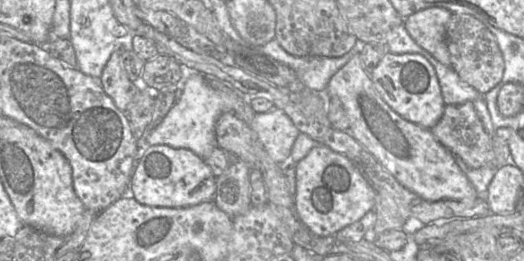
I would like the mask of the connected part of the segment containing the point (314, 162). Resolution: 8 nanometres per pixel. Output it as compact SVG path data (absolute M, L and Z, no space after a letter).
M315 144L309 153L295 163L296 193L293 208L299 220L317 236L333 236L339 230L361 219L373 209L376 193L367 178L347 157L322 144Z

